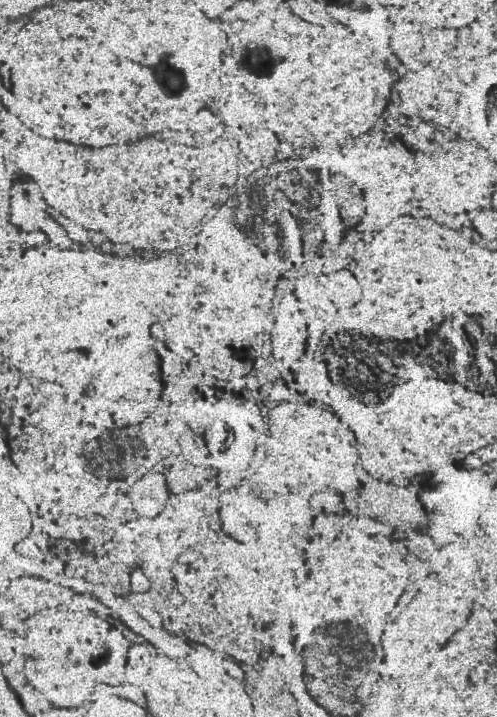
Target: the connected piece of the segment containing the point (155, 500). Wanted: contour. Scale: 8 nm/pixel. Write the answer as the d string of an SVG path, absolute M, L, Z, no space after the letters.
M150 472L142 476L130 494L130 500L140 518L158 516L166 508L168 498L170 498L170 482L160 472Z

